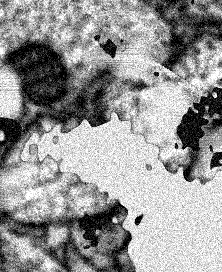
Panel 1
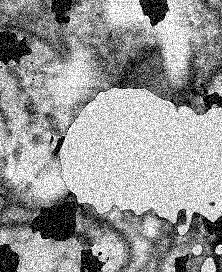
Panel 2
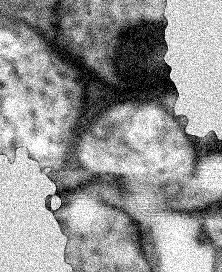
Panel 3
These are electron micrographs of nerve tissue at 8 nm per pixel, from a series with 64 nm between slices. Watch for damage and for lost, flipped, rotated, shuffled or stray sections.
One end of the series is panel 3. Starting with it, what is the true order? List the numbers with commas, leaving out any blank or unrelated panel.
3, 2, 1

